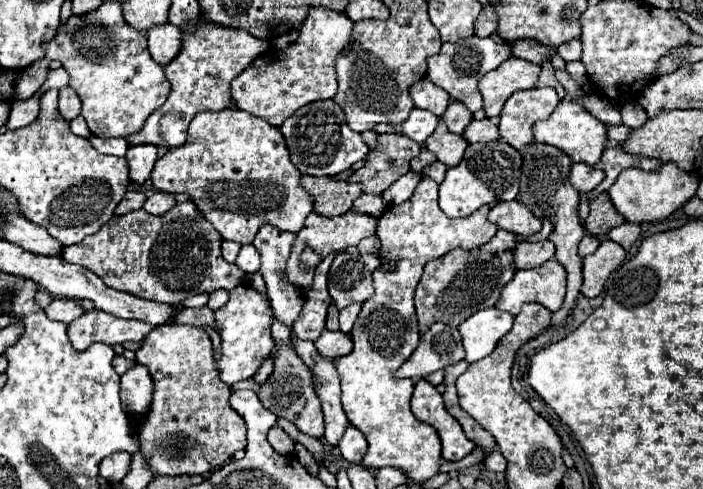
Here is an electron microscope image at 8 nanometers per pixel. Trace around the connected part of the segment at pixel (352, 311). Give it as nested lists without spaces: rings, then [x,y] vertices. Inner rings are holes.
[[[350,304],[340,310],[340,332],[348,334],[352,330],[352,324],[354,324],[358,312],[360,312],[360,304]]]

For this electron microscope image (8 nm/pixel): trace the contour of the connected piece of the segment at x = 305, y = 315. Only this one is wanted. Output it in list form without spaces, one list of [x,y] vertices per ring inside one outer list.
[[[326,256],[316,266],[316,274],[314,274],[310,292],[304,296],[304,308],[298,316],[298,320],[294,322],[294,332],[302,340],[316,340],[324,330],[326,310],[332,302],[328,288],[326,288],[326,274],[328,274],[330,264],[332,264],[332,260],[328,260],[328,256]]]

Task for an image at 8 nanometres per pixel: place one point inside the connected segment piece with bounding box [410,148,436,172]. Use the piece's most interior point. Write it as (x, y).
(425, 158)

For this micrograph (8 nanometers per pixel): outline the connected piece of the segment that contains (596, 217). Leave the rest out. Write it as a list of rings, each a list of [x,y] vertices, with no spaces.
[[[608,192],[598,194],[596,200],[590,202],[590,214],[584,222],[584,228],[592,236],[606,236],[614,226],[622,224],[624,216],[618,214],[612,200],[608,198]]]

